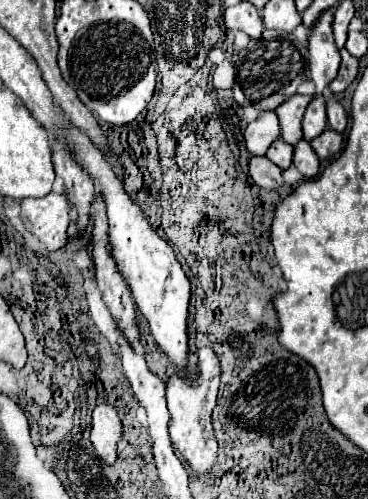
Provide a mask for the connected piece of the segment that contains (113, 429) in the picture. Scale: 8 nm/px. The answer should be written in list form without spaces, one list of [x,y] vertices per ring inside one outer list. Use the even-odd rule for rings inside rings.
[[[100,404],[92,412],[90,442],[104,462],[116,462],[116,442],[122,436],[118,412],[110,404]]]

